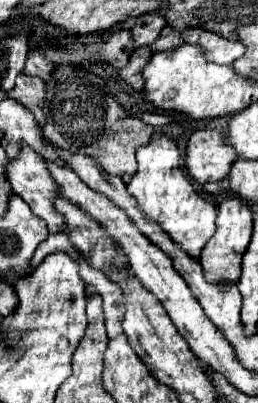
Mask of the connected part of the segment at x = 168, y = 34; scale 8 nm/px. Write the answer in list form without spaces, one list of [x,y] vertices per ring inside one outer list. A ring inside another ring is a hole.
[[[165,26],[163,32],[161,32],[161,36],[157,38],[157,42],[153,42],[151,46],[153,46],[153,52],[163,52],[163,50],[171,50],[173,46],[177,46],[181,42],[183,42],[181,32],[175,30],[175,28],[171,28],[171,26]]]

